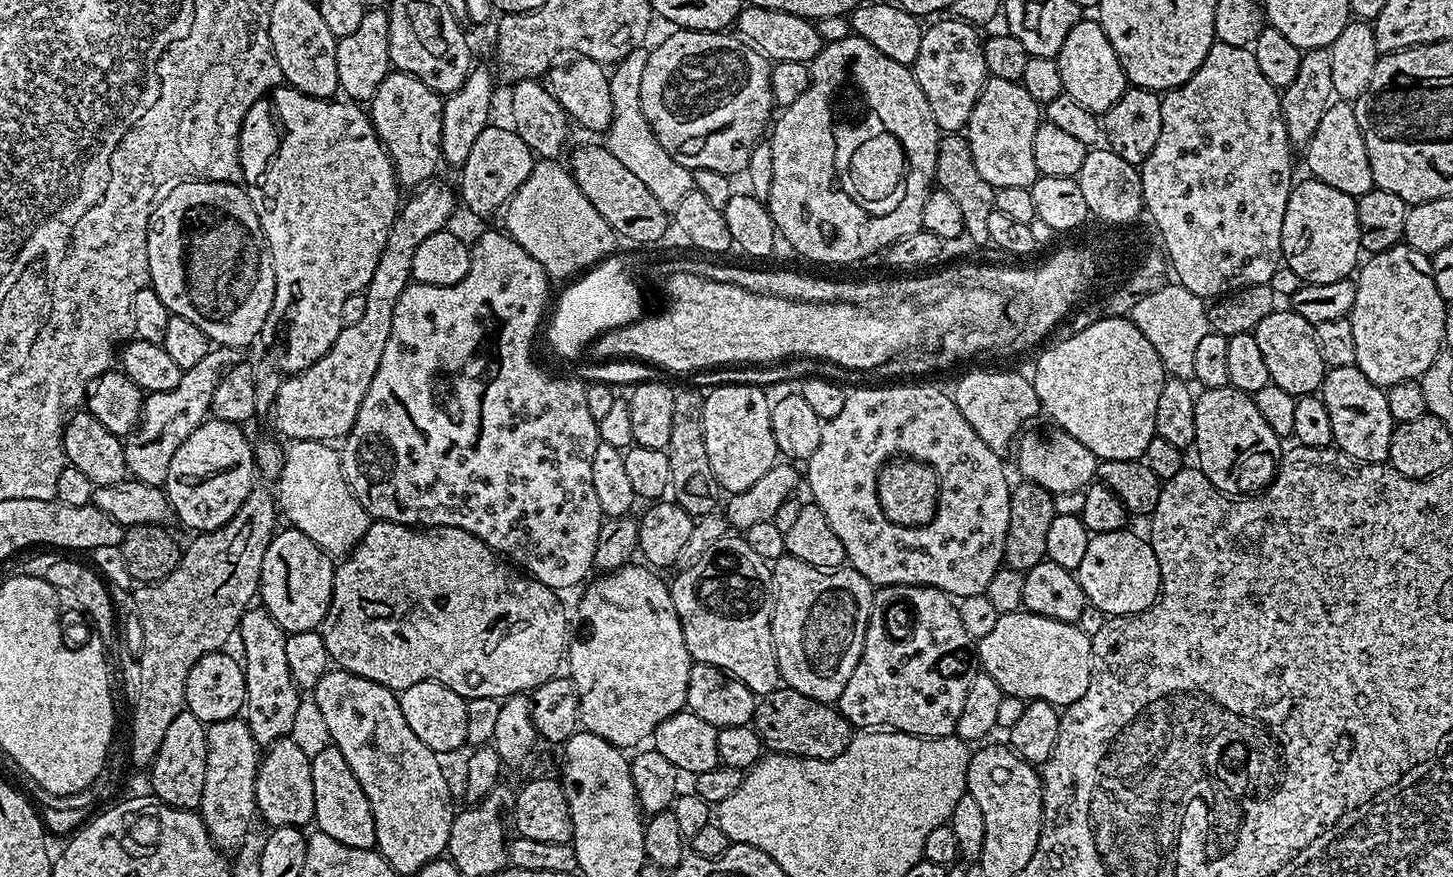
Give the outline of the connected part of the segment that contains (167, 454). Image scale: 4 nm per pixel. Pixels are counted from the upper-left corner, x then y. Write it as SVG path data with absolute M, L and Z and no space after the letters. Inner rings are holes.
M209 347L206 358L201 358L194 366L181 371L180 381L178 386L174 386L174 390L145 395L137 428L128 434L123 443L128 473L133 479L156 487L163 485L174 451L199 424L204 422L211 411L218 382L235 364L245 363L244 355L239 348Z

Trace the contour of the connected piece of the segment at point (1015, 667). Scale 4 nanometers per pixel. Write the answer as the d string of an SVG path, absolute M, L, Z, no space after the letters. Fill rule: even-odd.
M1023 610L1010 612L1001 615L994 630L978 641L978 664L990 678L994 678L994 682L998 682L1006 696L1017 696L1025 702L1044 700L1048 704L1067 706L1078 702L1078 698L1086 694L1086 686L1090 686L1094 667L1092 638L1076 624L1058 622L1054 618Z

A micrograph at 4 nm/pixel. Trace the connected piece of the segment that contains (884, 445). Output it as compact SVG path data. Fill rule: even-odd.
M892 382L887 386L859 386L853 387L848 392L842 411L835 418L830 418L824 424L822 430L822 442L818 442L818 450L814 450L814 454L806 461L808 468L808 488L812 491L811 499L820 507L822 514L826 514L826 522L830 522L834 534L838 534L838 538L842 538L842 546L847 563L853 572L862 574L874 586L883 586L885 584L913 584L914 586L926 586L927 588L937 588L943 592L947 592L953 598L962 596L982 596L985 595L990 580L994 577L1004 564L1004 543L1008 540L1008 497L1010 495L1010 483L1008 484L1008 476L1004 473L1004 464L1001 453L990 450L990 446L986 446L986 442L982 442L982 438L978 438L978 434L974 434L974 426L970 426L966 422L966 418L962 418L962 410L958 410L955 399L951 395L948 396L940 388L935 388L932 384L922 384L926 382ZM893 458L911 458L921 460L924 464L928 464L932 471L936 474L936 481L940 484L940 497L936 499L936 516L929 524L919 524L917 528L907 528L901 524L890 522L884 517L884 511L880 508L880 503L876 499L875 485L876 476L881 468ZM844 480L856 484L859 480L865 480L868 488L852 488L848 492L848 496L852 500L840 500L840 487L843 486Z

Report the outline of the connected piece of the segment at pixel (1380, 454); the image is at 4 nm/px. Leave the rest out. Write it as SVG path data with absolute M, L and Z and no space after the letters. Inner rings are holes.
M1351 364L1327 369L1318 395L1330 414L1332 438L1339 451L1345 452L1351 460L1358 460L1361 464L1387 461L1394 421L1385 389L1370 382L1370 378L1366 378L1360 368Z

